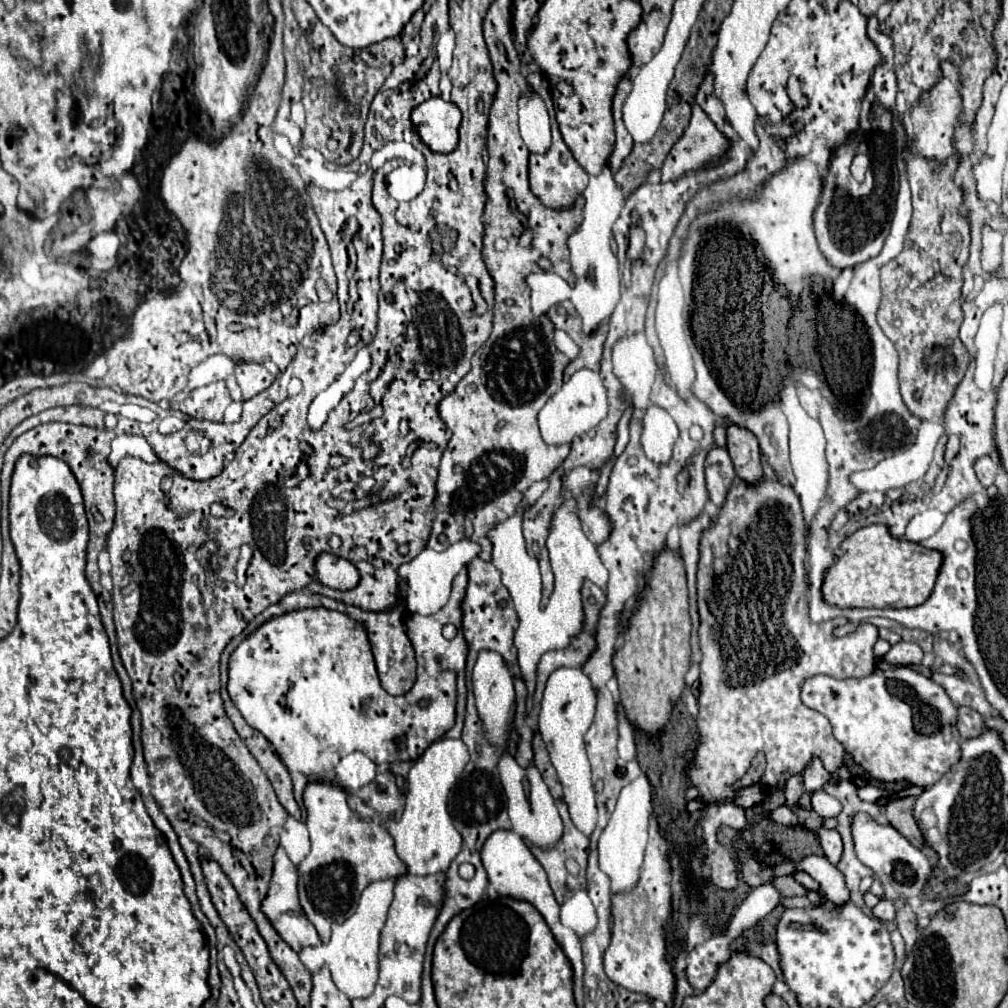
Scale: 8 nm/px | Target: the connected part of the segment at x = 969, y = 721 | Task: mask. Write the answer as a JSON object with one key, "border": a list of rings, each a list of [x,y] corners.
{"border":[[[958,707],[956,727],[960,731],[960,737],[968,739],[968,737],[980,733],[980,727],[984,727],[984,721],[982,721],[982,717],[980,717],[978,711],[974,711],[970,707]]]}

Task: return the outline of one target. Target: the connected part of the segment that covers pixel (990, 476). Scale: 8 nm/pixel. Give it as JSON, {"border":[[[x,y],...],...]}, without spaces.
{"border":[[[988,455],[976,459],[974,469],[976,469],[976,475],[978,475],[978,479],[980,479],[980,483],[982,483],[984,487],[990,487],[990,485],[994,483],[994,477],[996,477],[996,465],[992,463],[992,459],[990,459]]]}

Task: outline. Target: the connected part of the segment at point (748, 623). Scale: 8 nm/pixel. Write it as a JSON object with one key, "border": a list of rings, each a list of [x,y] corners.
{"border":[[[762,477],[760,481],[756,483],[744,483],[742,479],[736,479],[728,493],[726,493],[726,501],[722,503],[720,511],[718,511],[718,517],[712,521],[712,525],[702,533],[702,539],[700,539],[700,561],[698,561],[698,579],[696,579],[696,587],[698,587],[698,615],[700,615],[700,627],[698,627],[698,637],[700,637],[700,651],[702,651],[702,661],[700,661],[700,695],[698,695],[698,719],[696,719],[696,727],[698,727],[698,745],[696,745],[696,751],[694,751],[694,759],[692,763],[688,765],[688,779],[690,783],[698,789],[698,801],[704,801],[706,807],[702,809],[702,817],[698,819],[696,823],[696,829],[694,829],[694,857],[690,859],[690,871],[694,875],[694,881],[688,885],[688,891],[692,889],[692,885],[700,883],[700,881],[710,881],[714,883],[716,887],[720,889],[734,889],[736,887],[736,865],[732,863],[732,857],[730,853],[718,843],[718,837],[716,837],[716,831],[720,825],[728,825],[728,827],[734,827],[734,829],[744,829],[746,827],[746,817],[744,817],[744,807],[736,805],[734,799],[736,799],[736,793],[738,789],[734,789],[736,781],[740,777],[744,777],[744,773],[748,771],[752,759],[756,757],[758,751],[764,753],[766,757],[766,771],[764,775],[760,777],[760,785],[768,791],[778,791],[778,789],[784,789],[784,783],[796,775],[796,773],[802,773],[804,767],[808,765],[808,761],[812,757],[820,757],[824,767],[834,773],[840,765],[842,765],[842,759],[844,759],[844,747],[834,739],[832,735],[832,725],[830,721],[814,711],[814,709],[808,709],[802,705],[800,701],[800,685],[806,677],[810,675],[818,675],[818,673],[824,673],[824,675],[830,675],[834,679],[848,679],[848,677],[864,677],[864,675],[870,675],[874,671],[874,653],[872,653],[872,647],[876,643],[876,639],[879,638],[878,628],[870,623],[860,624],[857,629],[846,635],[846,637],[834,637],[834,629],[844,625],[846,619],[832,619],[828,623],[812,623],[808,619],[808,609],[806,609],[806,569],[804,569],[804,557],[806,557],[806,523],[804,523],[804,517],[802,517],[802,509],[800,509],[800,499],[798,495],[794,493],[794,489],[790,485],[784,485],[780,483],[778,479],[768,479],[768,477]]]}

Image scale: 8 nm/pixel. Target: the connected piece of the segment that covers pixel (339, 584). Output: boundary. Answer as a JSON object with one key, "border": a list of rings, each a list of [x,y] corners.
{"border":[[[320,553],[316,557],[316,579],[332,589],[352,589],[356,587],[360,575],[354,563],[348,559],[342,559],[334,553]]]}

